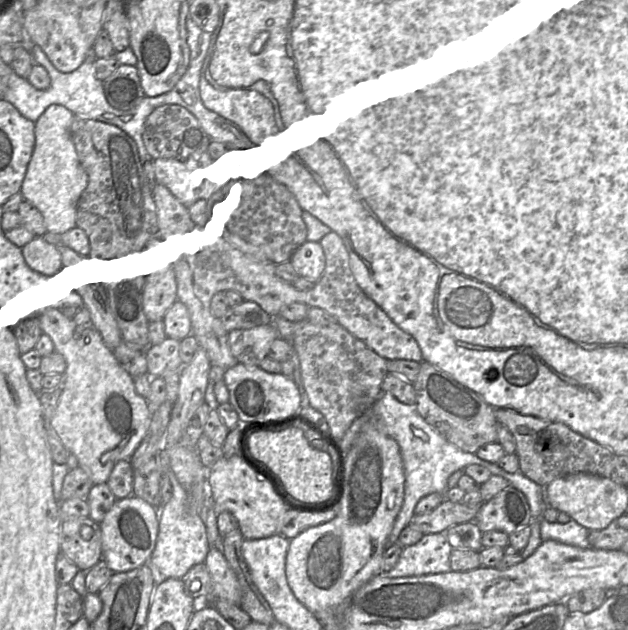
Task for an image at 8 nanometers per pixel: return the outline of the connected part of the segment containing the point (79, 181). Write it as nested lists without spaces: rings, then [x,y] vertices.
[[[62,105],[49,106],[36,124],[35,148],[22,190],[23,201],[43,219],[48,232],[62,236],[77,227],[77,211],[88,193],[88,180],[71,137],[75,116]]]

